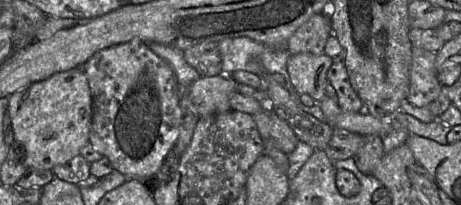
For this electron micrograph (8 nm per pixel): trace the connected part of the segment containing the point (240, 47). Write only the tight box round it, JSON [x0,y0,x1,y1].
[218,37,300,97]

